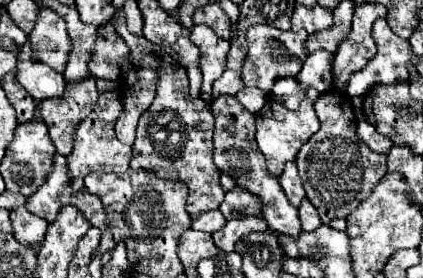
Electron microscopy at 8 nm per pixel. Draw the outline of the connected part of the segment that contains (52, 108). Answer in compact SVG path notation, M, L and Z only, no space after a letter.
M84 78L80 82L68 84L64 94L58 98L46 98L40 102L40 114L50 130L50 138L62 156L72 152L76 126L96 108L98 90L96 80Z

